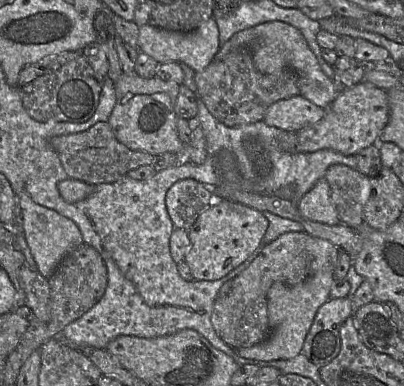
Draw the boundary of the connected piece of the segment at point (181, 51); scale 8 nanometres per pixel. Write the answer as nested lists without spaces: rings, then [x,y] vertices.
[[[211,17],[195,30],[188,32],[165,30],[151,25],[139,26],[137,48],[159,64],[167,62],[185,63],[195,72],[199,72],[214,60],[220,49],[218,25],[216,20]]]

